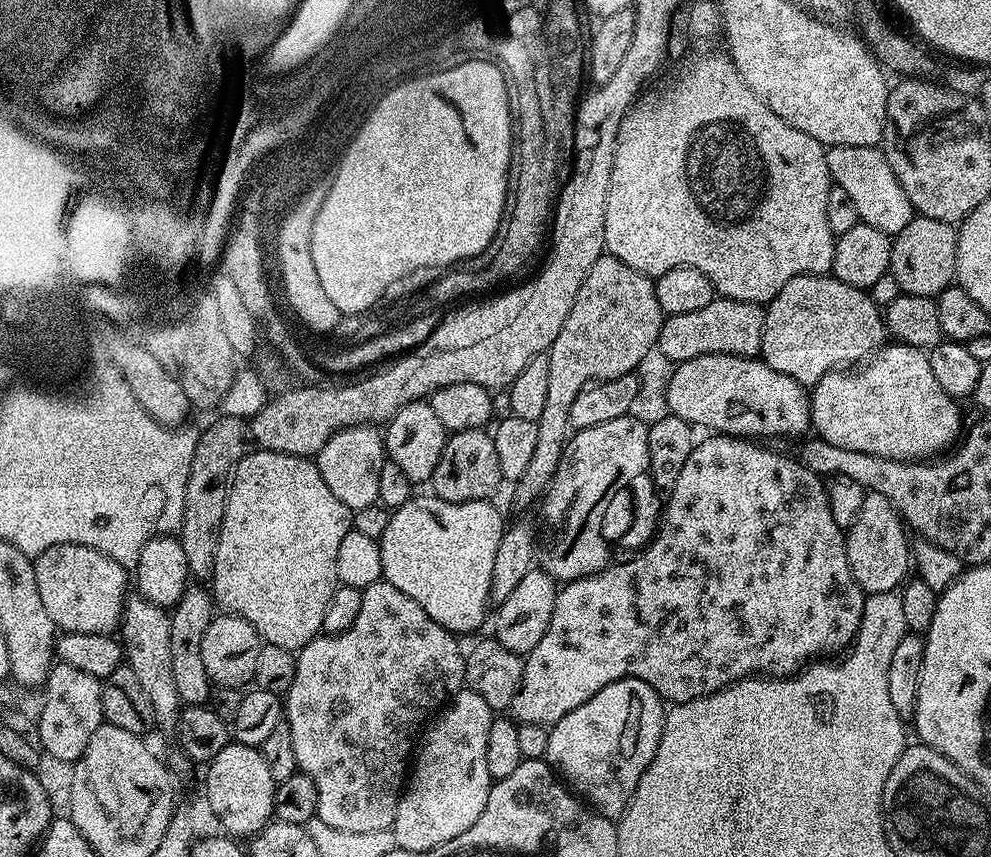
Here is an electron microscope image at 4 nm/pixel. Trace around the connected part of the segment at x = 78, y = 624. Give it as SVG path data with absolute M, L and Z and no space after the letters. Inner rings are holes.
M59 544L41 552L34 567L42 606L46 606L46 614L50 614L61 633L102 635L117 631L126 599L126 572L118 562L81 544Z

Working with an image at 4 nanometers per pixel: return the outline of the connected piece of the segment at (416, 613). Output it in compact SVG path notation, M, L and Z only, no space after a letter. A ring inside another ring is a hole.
M381 578L377 584L371 584L368 588L363 589L359 596L360 609L357 610L352 625L345 632L340 632L337 636L317 634L310 643L295 653L295 672L292 675L292 684L289 685L282 700L282 716L286 721L286 727L294 746L296 767L310 781L310 787L314 793L315 819L334 830L346 830L350 834L387 833L396 813L396 804L400 801L400 794L406 783L410 757L414 752L414 741L421 729L429 723L433 713L451 697L453 692L461 687L464 681L466 656L462 648L460 652L460 644L456 641L459 639L453 633L448 632L442 626L438 626L438 622L434 622L428 617L426 610L422 610L412 598L406 598L406 594L402 594L402 590L398 590L387 580Z

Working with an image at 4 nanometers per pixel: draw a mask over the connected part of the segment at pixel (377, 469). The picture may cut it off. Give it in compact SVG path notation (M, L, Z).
M353 424L350 430L335 432L324 443L322 450L316 453L314 463L320 472L322 482L326 482L326 486L330 490L330 494L336 499L337 504L343 506L345 509L355 510L377 503L378 482L382 474L382 466L386 463L384 442L379 431L370 431L369 425L367 424Z

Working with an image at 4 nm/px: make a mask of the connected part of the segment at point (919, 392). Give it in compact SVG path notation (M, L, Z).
M888 342L877 348L876 351L871 353L871 355L869 355L867 359L865 359L859 366L853 368L856 368L853 370L853 372L844 372L848 370L833 370L828 372L811 389L811 427L814 429L814 432L816 428L815 435L819 437L819 439L824 440L827 443L832 443L836 447L842 447L842 449L848 451L861 451L862 454L877 455L880 458L890 458L891 460L911 460L913 462L927 461L929 458L943 453L949 446L957 443L958 437L962 432L962 427L960 428L960 412L958 409L956 409L957 401L953 399L953 397L947 396L943 390L938 388L938 380L934 378L934 374L930 370L928 357L923 351L921 351L921 349L912 348L909 344Z

